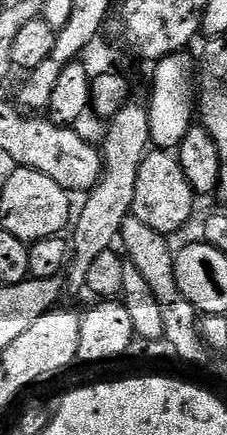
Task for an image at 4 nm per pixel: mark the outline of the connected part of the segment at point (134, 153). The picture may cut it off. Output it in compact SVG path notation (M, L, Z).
M144 102L126 103L123 109L119 109L119 113L115 113L113 119L108 120L107 127L109 132L105 135L105 147L103 146L101 179L92 191L84 196L85 204L78 215L76 212L75 222L71 227L73 235L71 234L71 258L67 268L68 290L70 287L73 291L84 292L87 272L91 270L91 265L104 251L110 250L118 242L123 221L133 210L135 181L139 177L141 163L151 147L149 109Z

